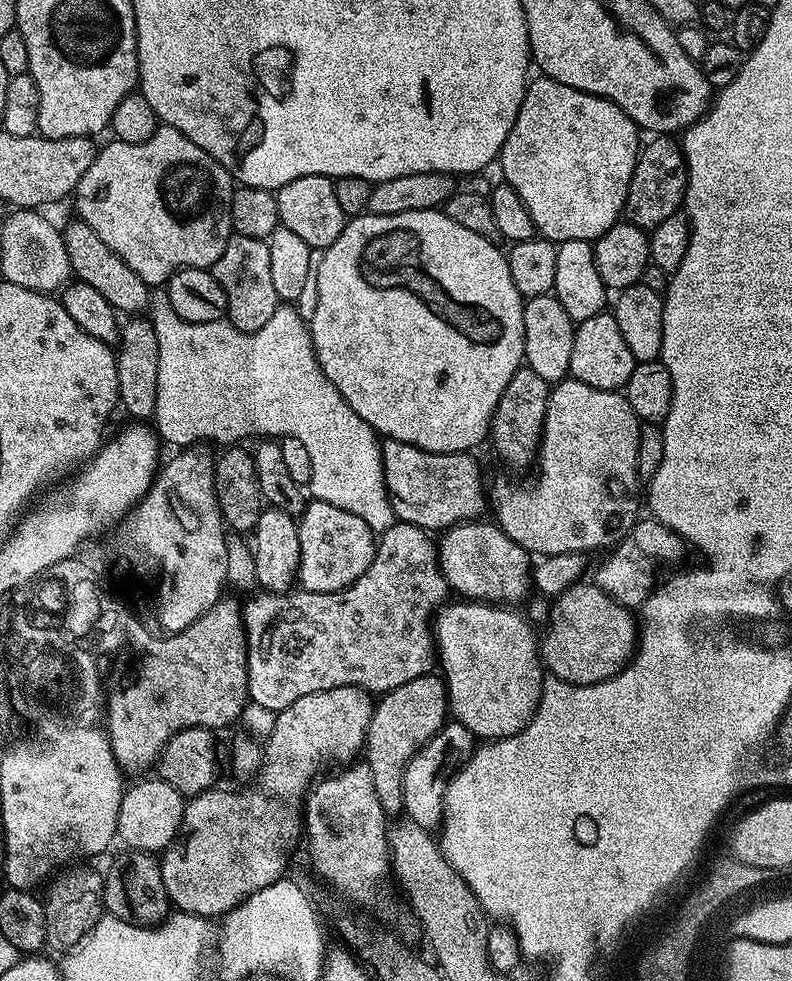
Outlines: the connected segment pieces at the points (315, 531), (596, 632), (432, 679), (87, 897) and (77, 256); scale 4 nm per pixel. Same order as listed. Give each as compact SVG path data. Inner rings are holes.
M309 499L304 508L304 512L298 517L297 523L298 543L300 549L300 564L295 572L295 579L298 581L299 587L306 592L337 592L343 588L348 588L358 578L362 578L362 574L366 574L366 570L370 566L370 562L374 562L374 554L376 553L377 533L370 530L370 526L366 526L366 522L362 522L362 518L358 518L358 514L350 514L350 510L338 510L338 506L330 506L330 502L322 502L321 500Z
M584 583L572 584L553 599L548 626L540 640L541 661L545 669L570 685L593 685L594 682L602 682L606 678L617 676L627 664L631 663L638 642L635 615L629 609L614 602L595 584Z
M436 674L414 678L394 690L383 693L375 701L362 756L370 770L370 778L373 779L374 790L384 813L396 814L403 809L406 766L411 762L412 755L439 728L444 727L449 716L448 686Z
M68 866L55 873L45 887L44 905L45 941L63 950L77 947L90 929L103 917L103 875L90 866Z
M79 218L73 220L73 224L63 225L62 228L66 254L70 258L72 267L72 276L77 281L98 290L98 294L102 294L102 298L106 298L106 302L110 302L110 306L116 309L117 313L143 313L140 311L143 308L145 311L150 304L150 285L142 282L142 278L138 278L138 274L134 274L134 270L130 270L130 266L126 266L126 262L122 262L122 258L118 258L118 254L114 254L110 246L106 246L106 242L102 242L102 238L98 238L98 234L90 230L85 220Z

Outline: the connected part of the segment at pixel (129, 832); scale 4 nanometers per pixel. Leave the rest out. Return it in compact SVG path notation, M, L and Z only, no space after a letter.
M140 778L137 784L129 783L124 789L124 797L118 806L118 826L116 834L125 849L138 852L159 853L175 837L180 820L184 817L185 797L181 796L170 782L153 778Z

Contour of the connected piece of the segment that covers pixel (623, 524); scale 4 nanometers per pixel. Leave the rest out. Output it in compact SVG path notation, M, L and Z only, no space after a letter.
M565 378L555 385L548 393L548 405L546 406L546 418L544 419L544 433L540 439L538 453L538 468L540 464L540 477L537 480L528 480L525 484L515 484L512 480L496 480L490 484L490 508L496 511L494 522L518 546L522 546L530 554L537 557L553 556L554 554L570 554L582 552L592 554L595 548L611 549L624 539L627 532L635 526L642 508L642 477L636 469L638 466L638 442L640 441L641 420L634 414L630 402L624 397L623 391L598 390L594 386L586 386L586 382L578 382L571 378Z

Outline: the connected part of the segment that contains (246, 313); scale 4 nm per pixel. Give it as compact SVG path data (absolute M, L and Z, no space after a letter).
M233 234L226 242L226 250L222 250L218 262L212 264L210 271L226 294L226 319L238 331L260 330L273 317L278 301L270 274L270 250L265 241Z

